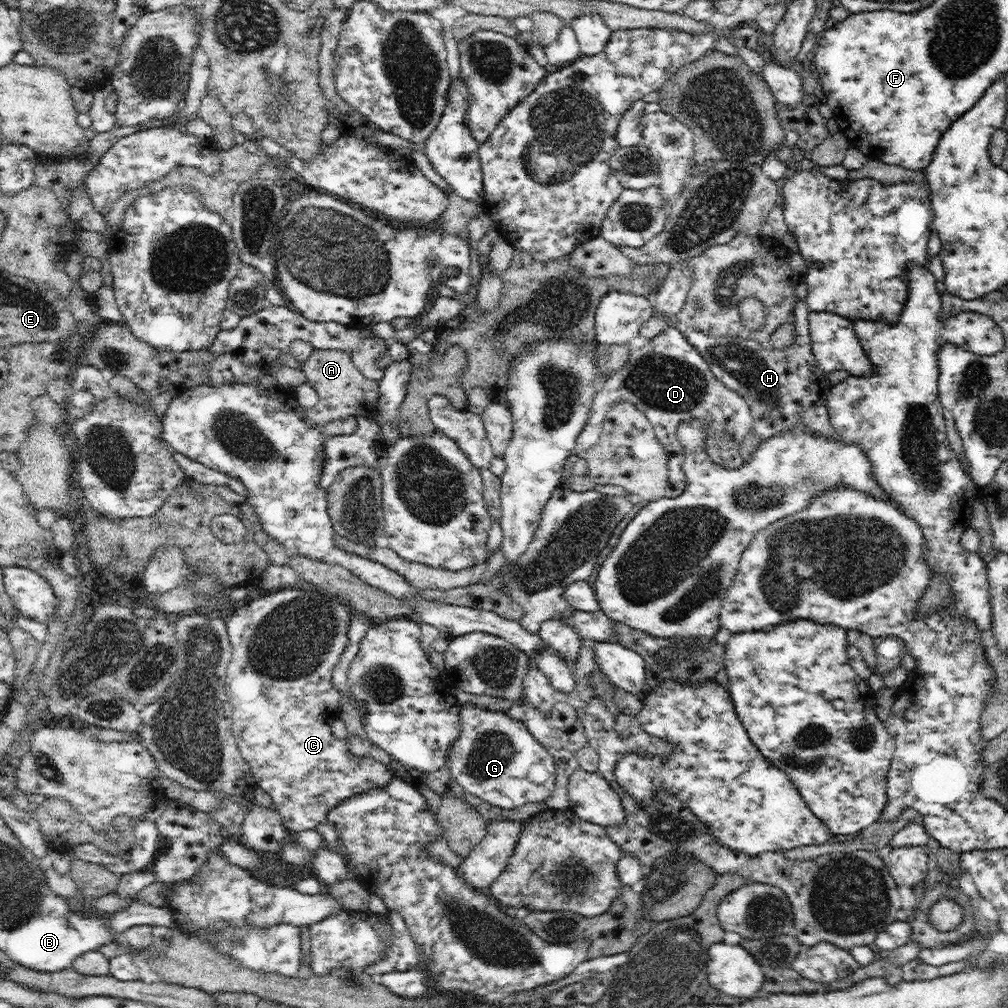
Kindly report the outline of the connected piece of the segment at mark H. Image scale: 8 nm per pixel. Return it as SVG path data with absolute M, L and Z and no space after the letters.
M801 299L794 304L791 320L795 327L795 341L780 350L760 346L751 338L710 336L690 327L681 327L686 339L696 347L713 375L746 401L752 413L753 430L762 441L794 426L803 426L811 434L826 438L835 436L827 409L827 394L831 383L827 373L819 369L812 352L810 312L806 305L805 300Z

